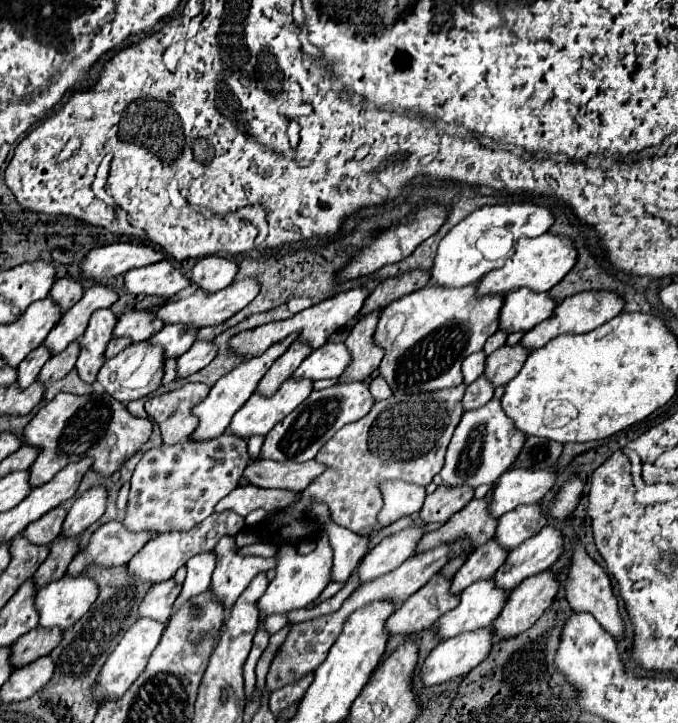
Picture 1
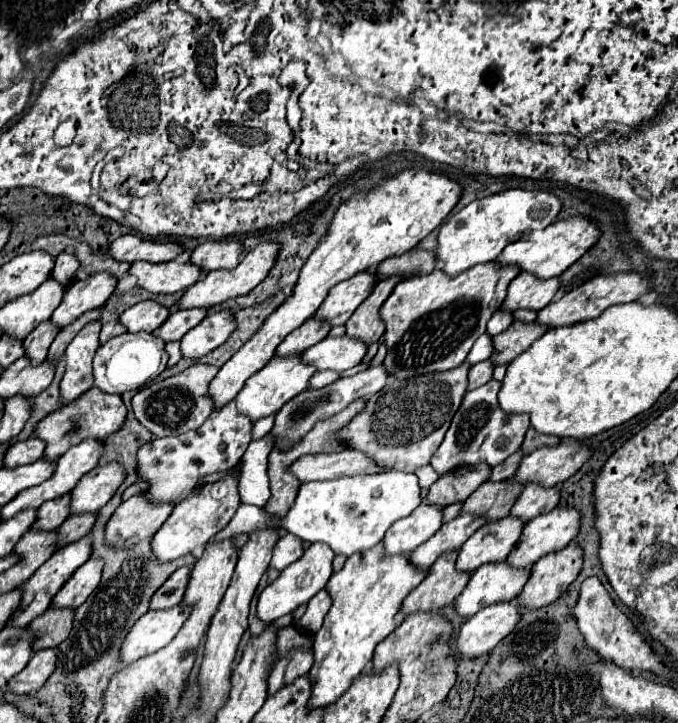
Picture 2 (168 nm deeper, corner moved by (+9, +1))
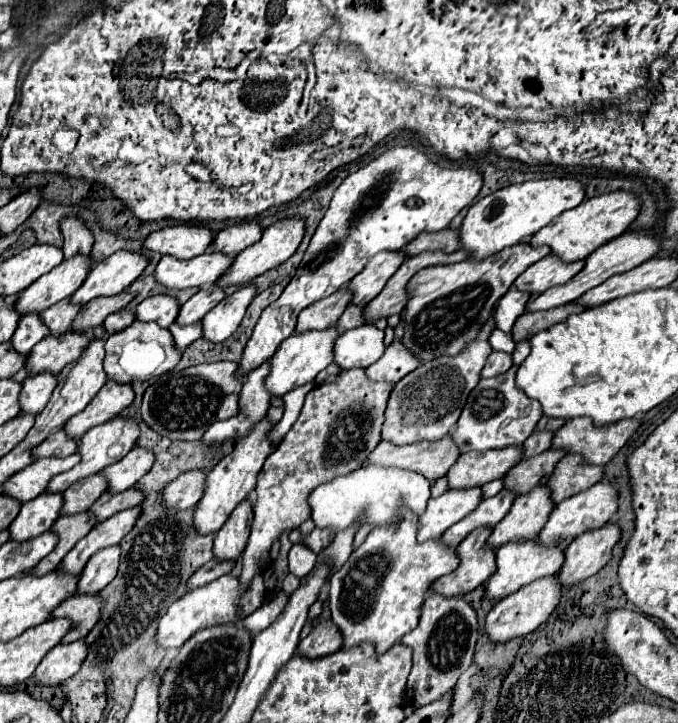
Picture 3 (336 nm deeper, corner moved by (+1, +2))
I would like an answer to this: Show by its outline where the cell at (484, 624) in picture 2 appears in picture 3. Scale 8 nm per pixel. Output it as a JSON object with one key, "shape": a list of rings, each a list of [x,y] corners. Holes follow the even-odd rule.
{"shape":[[[550,575],[550,577],[544,577],[544,579],[536,579],[532,585],[526,585],[522,589],[518,589],[516,593],[500,599],[490,609],[490,613],[486,615],[484,633],[486,633],[488,641],[506,643],[506,641],[510,641],[514,637],[524,637],[526,633],[534,631],[538,625],[542,625],[550,617],[550,613],[558,605],[560,591],[562,591],[562,585],[556,581],[554,575]]]}

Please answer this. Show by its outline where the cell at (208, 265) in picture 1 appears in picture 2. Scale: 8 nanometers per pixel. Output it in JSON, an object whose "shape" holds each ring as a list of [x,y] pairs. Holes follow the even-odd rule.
{"shape":[[[206,240],[198,244],[192,252],[192,264],[200,266],[204,272],[220,270],[220,268],[236,268],[242,256],[242,242],[240,240]]]}

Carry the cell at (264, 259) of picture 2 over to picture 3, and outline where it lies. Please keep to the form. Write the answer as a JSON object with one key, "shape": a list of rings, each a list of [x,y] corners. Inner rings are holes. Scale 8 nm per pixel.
{"shape":[[[294,217],[294,219],[284,219],[284,221],[278,221],[274,225],[270,225],[264,233],[262,233],[262,239],[258,243],[254,243],[252,247],[248,247],[246,251],[242,251],[234,263],[228,267],[228,271],[218,279],[218,285],[220,287],[242,287],[244,283],[250,283],[252,279],[256,279],[258,275],[282,265],[286,259],[290,259],[290,255],[298,249],[300,241],[304,237],[304,221]]]}

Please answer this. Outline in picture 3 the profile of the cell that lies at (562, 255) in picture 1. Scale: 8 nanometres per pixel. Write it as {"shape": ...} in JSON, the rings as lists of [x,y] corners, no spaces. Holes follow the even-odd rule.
{"shape":[[[614,191],[608,195],[584,199],[582,205],[562,213],[560,217],[556,217],[554,223],[546,225],[546,229],[540,229],[532,237],[530,245],[532,247],[550,247],[552,253],[556,257],[560,257],[564,263],[582,261],[592,251],[606,245],[606,241],[620,237],[628,229],[628,225],[636,219],[638,211],[640,211],[640,201],[632,193],[626,193],[626,191]]]}

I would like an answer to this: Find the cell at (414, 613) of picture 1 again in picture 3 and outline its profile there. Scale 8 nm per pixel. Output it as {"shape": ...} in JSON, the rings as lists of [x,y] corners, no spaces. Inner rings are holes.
{"shape":[[[478,527],[474,529],[458,547],[456,557],[460,559],[458,569],[454,569],[450,575],[440,577],[430,585],[430,593],[438,593],[444,597],[458,597],[468,591],[474,591],[480,587],[496,569],[494,551],[484,549],[484,543],[488,539],[492,529]]]}

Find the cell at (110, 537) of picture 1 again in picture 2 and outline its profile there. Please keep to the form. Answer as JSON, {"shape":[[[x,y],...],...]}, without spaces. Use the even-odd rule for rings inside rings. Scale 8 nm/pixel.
{"shape":[[[146,494],[132,496],[122,502],[110,518],[106,526],[106,540],[118,548],[126,548],[150,538],[160,530],[172,510],[174,504],[154,504]]]}

